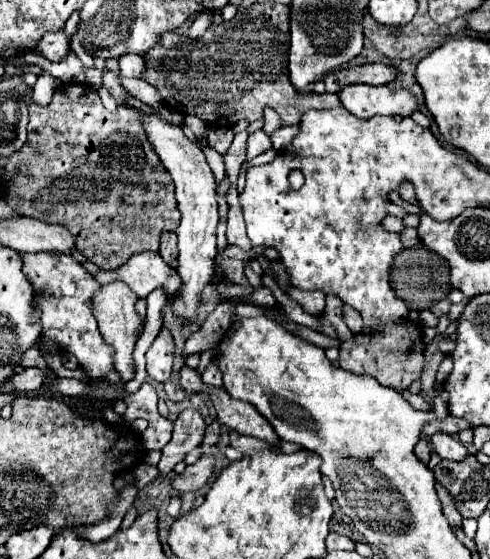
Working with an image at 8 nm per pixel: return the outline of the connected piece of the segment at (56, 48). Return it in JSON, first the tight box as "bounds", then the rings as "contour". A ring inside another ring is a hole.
{"bounds":[36,31,70,61],"contour":[[[58,31],[58,33],[46,33],[38,41],[36,51],[42,53],[48,61],[62,61],[68,55],[68,47],[70,47],[68,37],[64,35],[64,31]]]}

